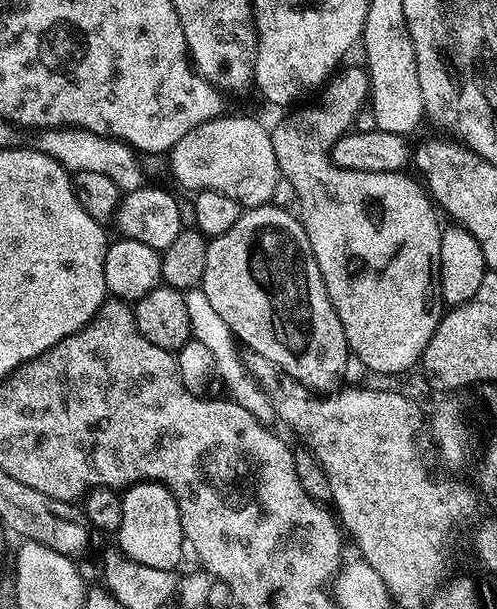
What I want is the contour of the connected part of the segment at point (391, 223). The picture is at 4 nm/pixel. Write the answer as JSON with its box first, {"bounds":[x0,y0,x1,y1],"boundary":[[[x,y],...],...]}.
{"bounds":[270,65,444,374],"boundary":[[[362,65],[347,66],[336,69],[335,73],[327,79],[325,85],[318,91],[315,103],[308,110],[292,109],[288,118],[283,118],[274,127],[270,127],[273,153],[279,165],[279,173],[285,182],[295,189],[295,194],[299,197],[299,210],[297,217],[305,228],[305,236],[309,236],[309,248],[313,248],[313,256],[317,260],[317,268],[321,268],[321,280],[325,280],[325,288],[337,316],[341,320],[341,328],[345,332],[347,349],[352,355],[359,357],[359,362],[363,366],[368,366],[375,374],[403,374],[410,366],[420,365],[425,348],[433,336],[433,332],[444,321],[443,297],[439,291],[439,265],[441,264],[441,236],[444,227],[439,226],[440,215],[437,207],[431,201],[426,189],[414,177],[407,175],[407,172],[396,172],[386,174],[385,172],[357,172],[356,170],[346,170],[337,168],[331,163],[329,155],[331,146],[342,134],[348,133],[354,127],[355,120],[359,116],[360,110],[368,105],[371,92],[370,76]]]}

